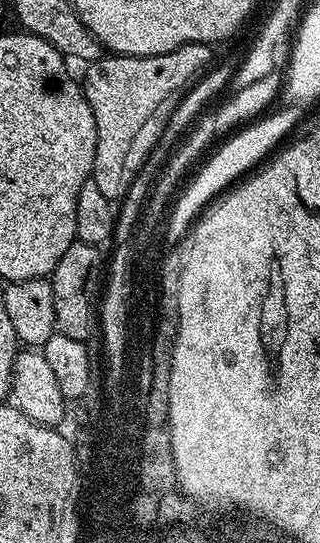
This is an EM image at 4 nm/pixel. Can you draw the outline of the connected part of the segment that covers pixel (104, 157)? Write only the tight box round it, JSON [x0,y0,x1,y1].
[81,43,211,201]

